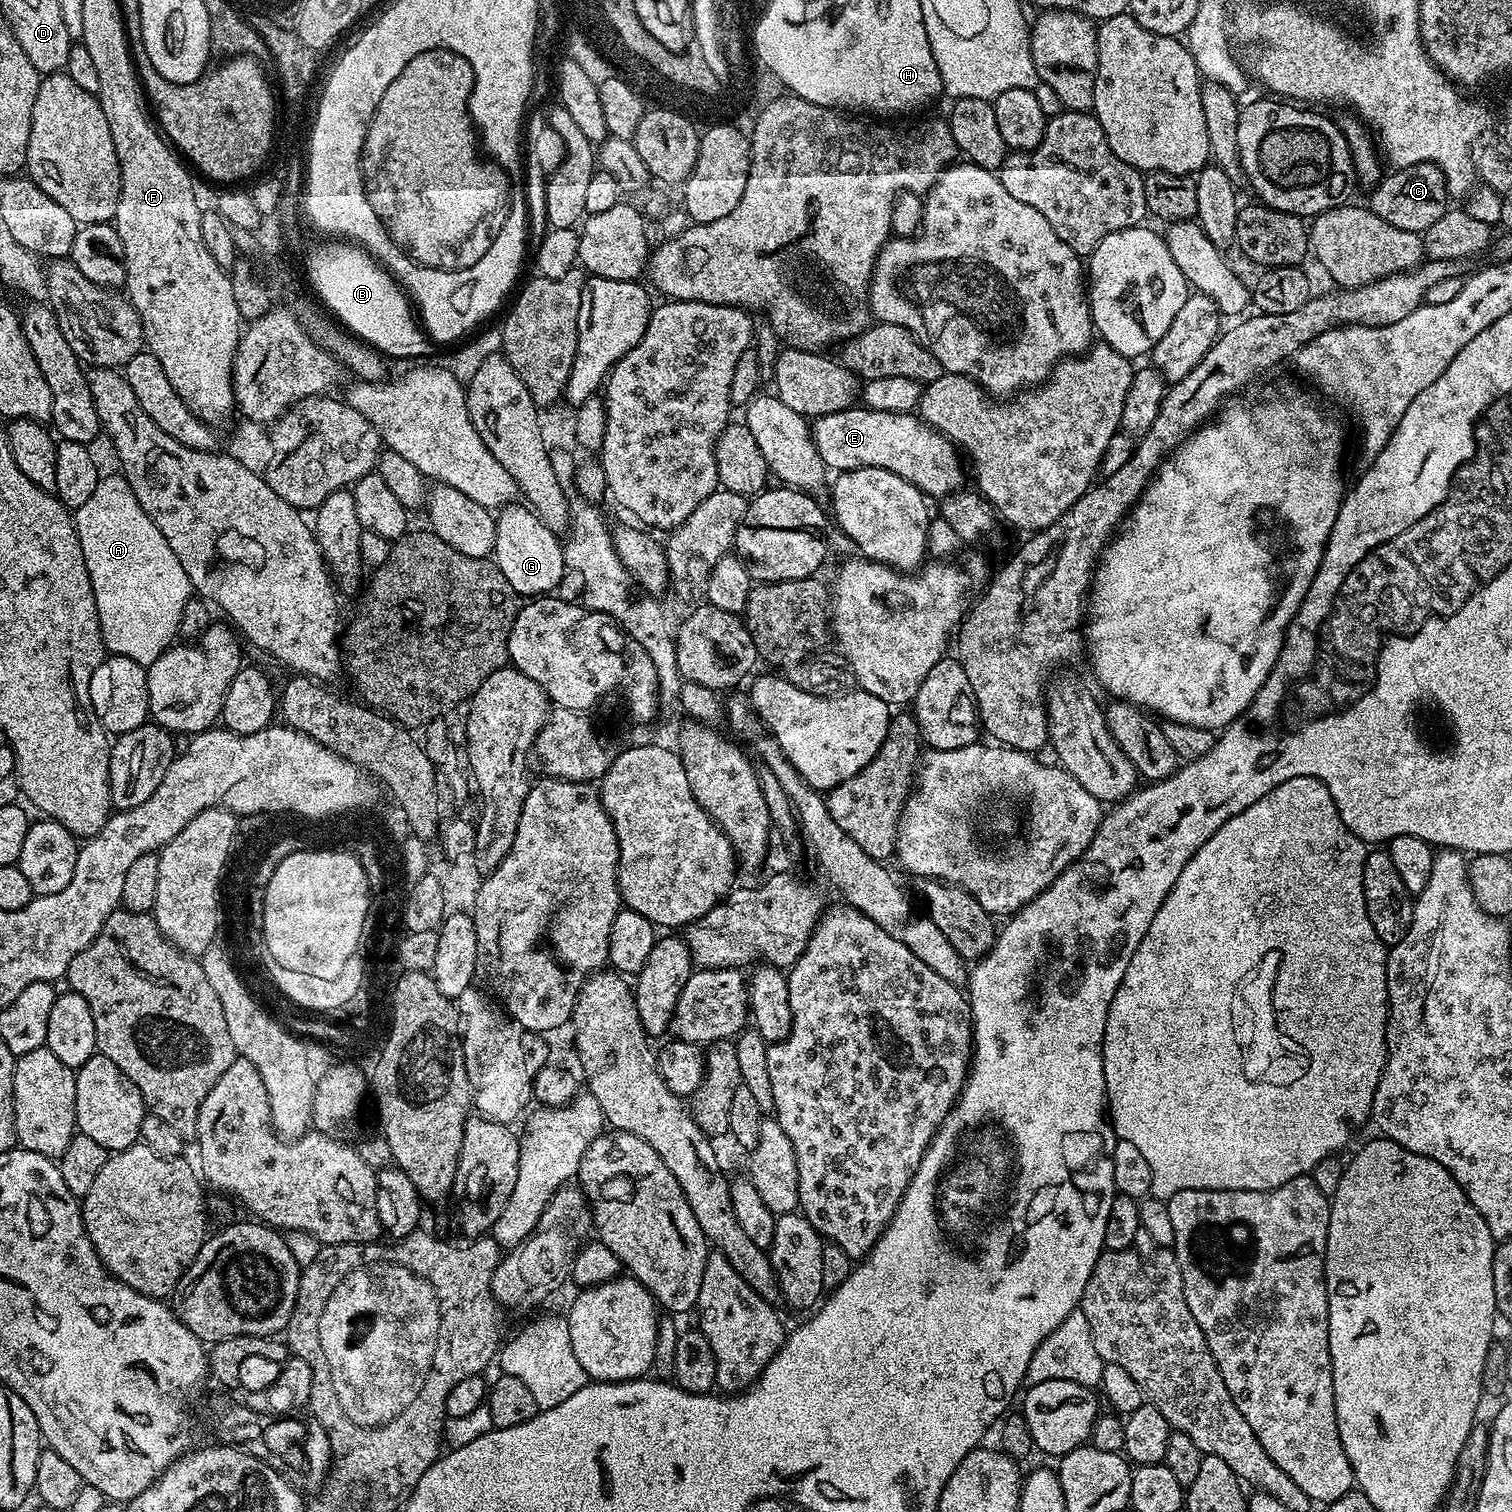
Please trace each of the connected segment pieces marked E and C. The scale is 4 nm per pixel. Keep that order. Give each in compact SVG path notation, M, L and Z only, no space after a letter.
M853 406L846 410L838 410L834 414L815 417L811 429L812 441L816 443L816 449L822 458L825 469L836 468L837 473L859 468L890 470L890 474L898 474L898 478L910 482L928 498L933 498L932 496L951 498L965 487L964 468L966 472L966 464L956 445L947 440L941 432L931 428L926 421L921 420L919 415L910 412L886 414L885 412L872 412L863 406Z
M1418 162L1414 166L1397 168L1381 175L1380 183L1371 189L1372 192L1366 200L1367 207L1378 214L1378 218L1383 218L1385 222L1390 222L1390 226L1398 226L1398 230L1410 230L1423 234L1442 218L1442 214L1449 211L1450 197L1446 178L1438 166L1430 162Z

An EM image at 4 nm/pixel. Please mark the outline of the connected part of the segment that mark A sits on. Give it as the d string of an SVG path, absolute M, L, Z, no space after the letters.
M122 474L115 475L101 475L98 486L94 486L94 494L90 494L82 507L75 509L76 533L86 562L86 574L90 574L105 649L111 655L134 658L134 662L147 666L173 647L182 622L182 610L186 610L194 593L186 570L182 570L182 562L178 562L174 550L170 550L170 542L162 538L162 530L154 526L150 514L146 514L138 498L134 498L128 479Z

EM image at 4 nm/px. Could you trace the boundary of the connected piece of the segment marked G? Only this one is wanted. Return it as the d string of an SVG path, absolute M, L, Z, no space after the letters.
M520 502L505 504L499 509L492 556L498 570L506 574L506 582L510 582L510 586L514 586L514 590L522 598L539 598L555 593L555 588L563 582L564 574L566 575L561 537L549 530L531 508Z

